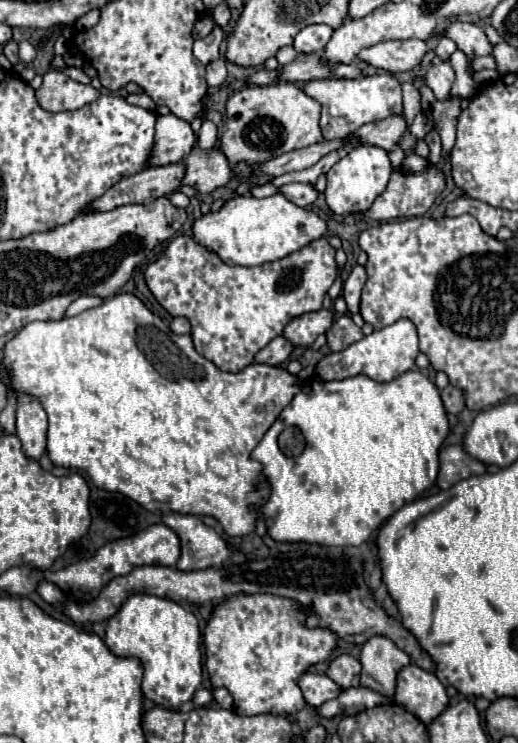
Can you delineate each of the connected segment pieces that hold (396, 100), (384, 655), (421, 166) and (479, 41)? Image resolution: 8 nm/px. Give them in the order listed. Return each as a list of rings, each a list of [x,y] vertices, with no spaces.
[[[369,75],[361,79],[315,79],[301,87],[311,99],[321,105],[321,133],[325,139],[343,139],[361,125],[403,113],[401,83],[391,75]]]
[[[371,637],[361,649],[361,687],[377,691],[385,697],[395,695],[395,681],[401,667],[407,667],[411,659],[387,637]]]
[[[410,155],[404,159],[402,170],[405,171],[405,173],[415,173],[415,175],[418,175],[425,171],[428,164],[429,163],[426,159],[417,155]]]
[[[453,21],[445,31],[445,37],[453,39],[457,47],[467,55],[467,57],[477,57],[477,55],[491,55],[491,43],[487,41],[483,29],[475,23],[463,23],[463,21]]]

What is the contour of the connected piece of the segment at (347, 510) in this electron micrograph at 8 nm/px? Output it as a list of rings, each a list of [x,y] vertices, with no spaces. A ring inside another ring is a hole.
[[[405,371],[403,375],[399,375],[397,379],[393,379],[389,383],[377,383],[377,381],[369,379],[367,375],[355,375],[355,377],[347,377],[347,379],[341,379],[341,381],[315,381],[315,379],[305,381],[301,385],[301,391],[281,411],[277,421],[269,427],[265,437],[259,441],[259,445],[251,453],[251,457],[263,465],[261,473],[267,479],[269,489],[271,489],[267,501],[263,505],[259,505],[259,513],[265,519],[267,533],[271,535],[271,539],[281,541],[281,543],[305,541],[305,543],[319,543],[319,545],[325,545],[325,547],[333,547],[333,545],[347,547],[347,545],[365,543],[379,529],[379,525],[387,517],[391,517],[391,513],[399,511],[403,505],[415,501],[427,489],[431,489],[431,485],[435,483],[437,471],[439,471],[437,453],[439,453],[443,439],[447,437],[447,431],[449,431],[449,421],[447,421],[447,415],[445,415],[445,409],[443,409],[443,401],[439,401],[439,389],[419,371]]]

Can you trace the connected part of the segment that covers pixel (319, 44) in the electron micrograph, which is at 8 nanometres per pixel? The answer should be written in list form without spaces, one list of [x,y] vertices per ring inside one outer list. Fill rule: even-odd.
[[[307,25],[295,35],[293,49],[297,53],[319,53],[331,39],[333,29],[329,25]]]

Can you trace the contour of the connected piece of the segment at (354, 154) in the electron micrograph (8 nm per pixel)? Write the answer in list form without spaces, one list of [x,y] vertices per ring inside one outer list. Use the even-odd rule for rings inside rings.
[[[359,145],[349,155],[345,155],[339,163],[335,163],[327,171],[327,189],[325,199],[333,213],[347,215],[347,213],[359,213],[371,207],[371,203],[377,199],[379,193],[387,187],[389,175],[391,175],[391,161],[387,157],[385,149],[379,149],[375,145]]]

